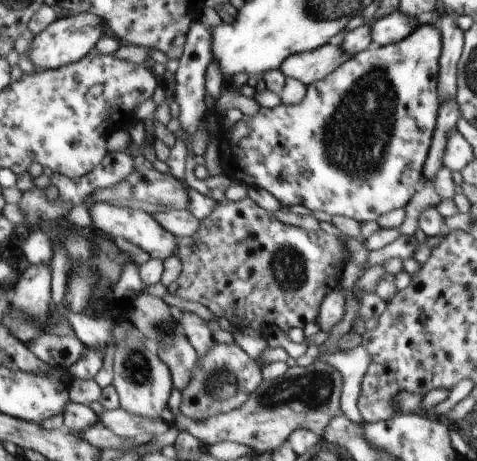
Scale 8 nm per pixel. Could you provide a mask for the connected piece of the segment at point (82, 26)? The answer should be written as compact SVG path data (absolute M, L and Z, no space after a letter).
M83 12L77 15L68 15L59 18L48 30L35 36L34 42L26 55L32 60L37 70L57 69L64 65L69 65L97 49L99 42L104 38L106 32L106 22L99 15L93 12Z

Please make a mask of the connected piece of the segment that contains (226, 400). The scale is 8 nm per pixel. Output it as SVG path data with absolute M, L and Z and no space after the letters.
M218 343L205 357L200 357L197 375L182 392L182 413L197 421L205 421L222 413L241 409L264 384L264 370L239 345Z

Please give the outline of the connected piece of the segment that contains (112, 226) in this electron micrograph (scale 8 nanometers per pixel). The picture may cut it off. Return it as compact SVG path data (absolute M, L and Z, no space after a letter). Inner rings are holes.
M97 203L89 209L94 221L94 229L98 233L110 236L114 239L117 236L123 236L133 244L141 247L148 252L154 259L166 260L170 256L176 254L179 248L179 240L177 234L168 230L153 214L141 210L125 209L108 203Z

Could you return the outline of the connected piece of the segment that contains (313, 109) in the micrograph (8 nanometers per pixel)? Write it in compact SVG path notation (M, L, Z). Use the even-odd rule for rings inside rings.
M421 25L412 31L400 42L384 46L376 46L360 51L355 54L352 60L344 63L336 72L328 78L323 78L314 84L309 85L306 98L300 104L282 103L276 108L261 107L259 113L254 116L246 115L241 121L235 124L231 130L224 127L221 120L223 116L218 114L220 120L219 141L222 143L223 154L227 162L238 163L244 171L244 180L254 182L252 186L262 187L269 190L282 201L284 206L298 206L298 204L308 207L313 212L321 210L326 212L329 218L336 215L346 215L350 222L356 224L365 223L367 220L378 220L384 213L390 213L394 209L404 209L410 202L412 195L420 188L423 181L423 168L430 148L434 143L434 124L436 124L436 114L440 100L438 100L439 84L439 58L441 55L441 32L433 25Z

